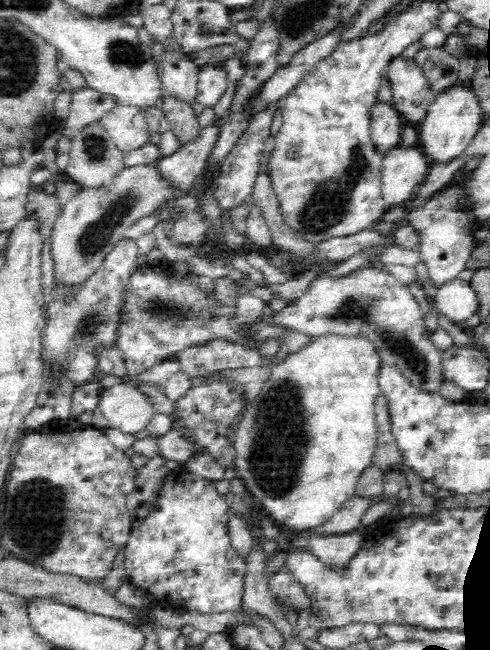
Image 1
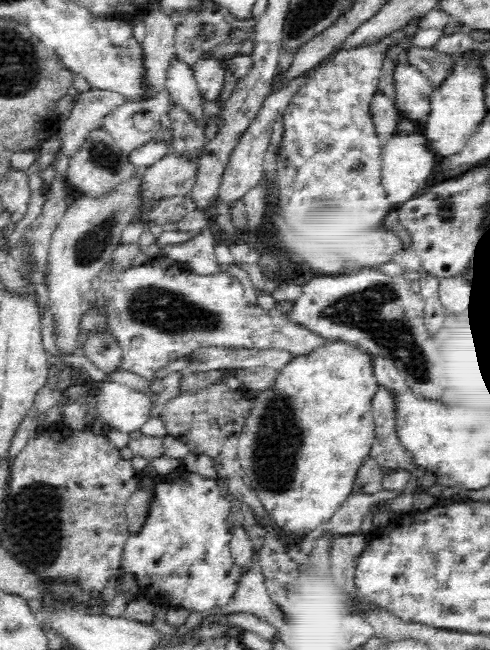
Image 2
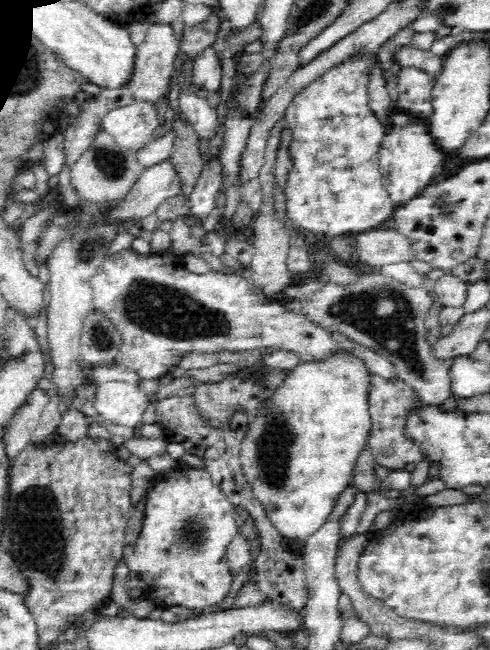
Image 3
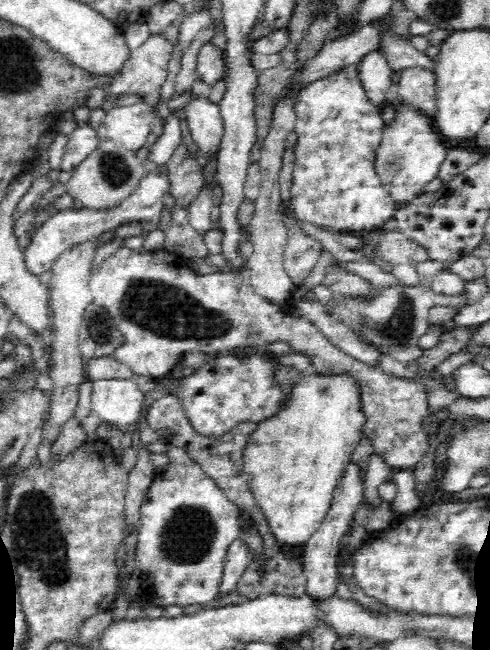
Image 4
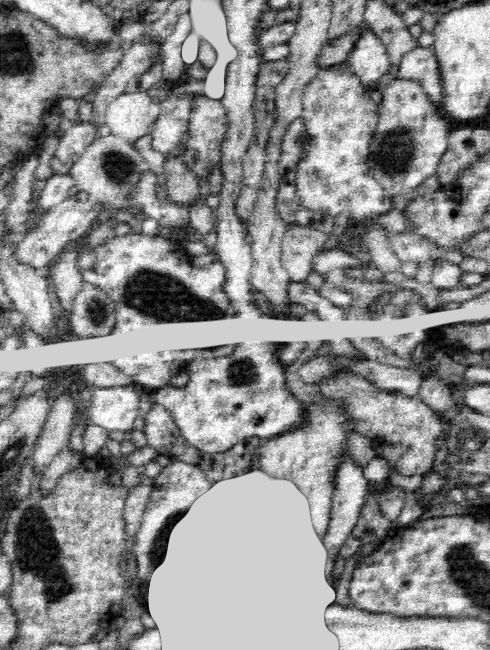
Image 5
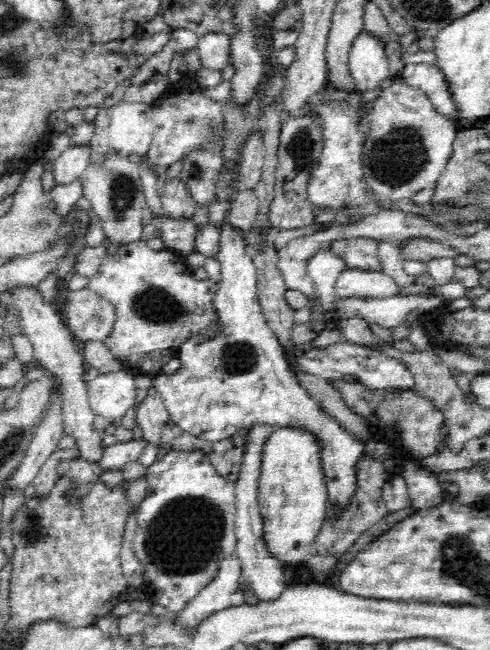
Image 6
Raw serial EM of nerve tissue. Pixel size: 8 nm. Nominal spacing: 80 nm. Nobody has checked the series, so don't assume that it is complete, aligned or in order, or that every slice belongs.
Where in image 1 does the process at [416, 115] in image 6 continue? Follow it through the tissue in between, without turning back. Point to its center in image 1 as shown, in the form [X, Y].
[403, 169]

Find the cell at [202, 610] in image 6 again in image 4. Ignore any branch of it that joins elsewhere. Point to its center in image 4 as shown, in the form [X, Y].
[238, 559]

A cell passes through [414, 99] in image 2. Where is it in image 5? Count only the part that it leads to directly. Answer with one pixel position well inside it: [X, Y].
[419, 65]

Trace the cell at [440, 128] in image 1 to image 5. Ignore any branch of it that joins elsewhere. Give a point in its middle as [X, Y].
[471, 45]

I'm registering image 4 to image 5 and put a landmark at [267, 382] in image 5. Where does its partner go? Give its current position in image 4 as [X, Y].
[266, 371]

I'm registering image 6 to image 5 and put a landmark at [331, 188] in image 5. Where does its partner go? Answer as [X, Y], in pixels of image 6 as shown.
[332, 194]

